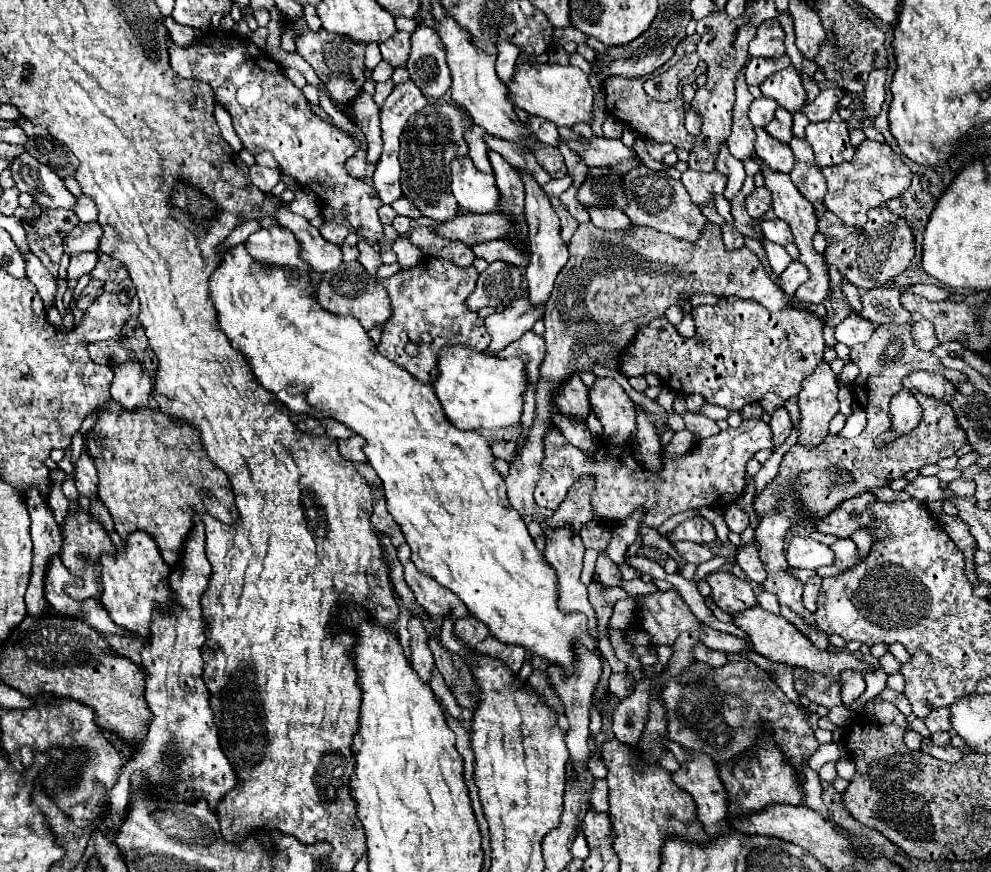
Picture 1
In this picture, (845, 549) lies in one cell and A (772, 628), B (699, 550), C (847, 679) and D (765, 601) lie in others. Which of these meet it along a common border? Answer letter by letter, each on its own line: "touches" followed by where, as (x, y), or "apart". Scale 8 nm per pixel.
A: apart
B: apart
C: apart
D: apart

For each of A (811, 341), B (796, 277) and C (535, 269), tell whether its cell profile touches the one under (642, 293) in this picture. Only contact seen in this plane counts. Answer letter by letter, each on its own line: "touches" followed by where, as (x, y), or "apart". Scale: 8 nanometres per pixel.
A: touches (755, 302)
B: touches (783, 290)
C: touches (558, 273)

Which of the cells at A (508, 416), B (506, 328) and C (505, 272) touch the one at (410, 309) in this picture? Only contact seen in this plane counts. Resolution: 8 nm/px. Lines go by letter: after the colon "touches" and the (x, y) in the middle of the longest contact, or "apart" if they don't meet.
A: touches (453, 344)
B: touches (489, 335)
C: touches (471, 293)

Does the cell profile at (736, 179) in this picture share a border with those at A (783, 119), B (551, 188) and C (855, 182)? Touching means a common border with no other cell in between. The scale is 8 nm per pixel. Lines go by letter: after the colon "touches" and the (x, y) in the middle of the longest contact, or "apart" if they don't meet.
A: apart
B: apart
C: apart

